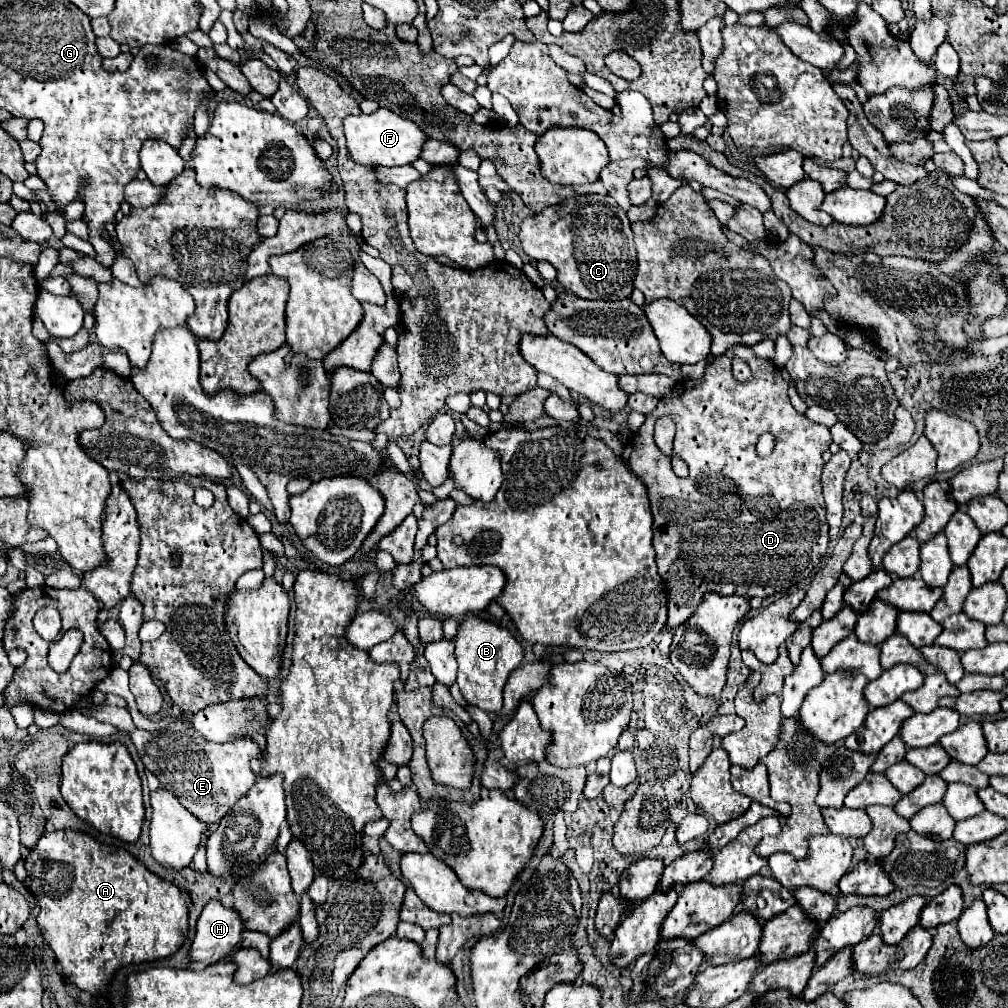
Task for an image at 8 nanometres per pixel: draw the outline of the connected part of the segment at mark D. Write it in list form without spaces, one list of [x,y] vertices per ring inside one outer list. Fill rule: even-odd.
[[[736,343],[732,347],[728,347],[728,351],[718,357],[716,361],[708,363],[704,375],[700,379],[684,379],[684,381],[678,381],[670,395],[662,397],[660,403],[656,405],[656,409],[646,415],[646,421],[644,425],[632,435],[630,439],[630,445],[634,445],[632,453],[630,453],[630,469],[640,475],[640,479],[646,483],[648,487],[648,497],[650,497],[650,503],[652,503],[652,515],[654,515],[654,549],[656,549],[656,565],[658,565],[658,573],[660,577],[664,579],[666,583],[666,595],[668,595],[668,623],[666,623],[666,629],[674,629],[678,627],[680,623],[684,623],[688,619],[688,615],[692,615],[692,611],[696,609],[696,605],[700,603],[700,599],[704,597],[704,593],[708,591],[720,591],[722,595],[742,595],[742,597],[768,597],[768,595],[774,595],[778,591],[786,591],[790,589],[792,585],[800,583],[802,579],[810,577],[810,573],[820,565],[822,557],[826,555],[826,549],[828,549],[828,521],[826,521],[826,511],[824,511],[824,497],[822,497],[822,485],[820,485],[820,475],[822,475],[822,469],[824,469],[824,461],[822,461],[822,453],[828,449],[828,445],[832,443],[832,437],[830,437],[830,429],[826,425],[820,425],[820,423],[814,423],[810,419],[806,419],[804,415],[800,415],[790,399],[788,399],[788,383],[784,381],[782,373],[776,369],[776,365],[772,361],[766,361],[766,359],[760,359],[754,355],[752,347],[748,345],[742,345],[742,343]],[[734,357],[740,357],[744,359],[752,373],[754,373],[754,381],[750,383],[738,383],[734,377],[732,377],[732,359]],[[660,415],[668,415],[674,419],[676,423],[676,437],[674,437],[674,455],[682,457],[688,467],[690,467],[690,475],[686,479],[680,479],[674,475],[672,471],[672,461],[668,455],[664,455],[656,445],[654,445],[654,421],[660,417]],[[762,433],[772,433],[774,435],[774,451],[768,455],[768,457],[760,457],[756,453],[756,443],[758,443],[758,437]]]

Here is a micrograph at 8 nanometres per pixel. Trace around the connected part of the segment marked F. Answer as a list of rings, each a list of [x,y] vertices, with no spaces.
[[[378,109],[372,115],[350,115],[344,119],[344,135],[346,135],[346,149],[350,159],[360,165],[406,165],[420,157],[420,147],[428,139],[412,121],[400,119],[392,115],[388,109]]]

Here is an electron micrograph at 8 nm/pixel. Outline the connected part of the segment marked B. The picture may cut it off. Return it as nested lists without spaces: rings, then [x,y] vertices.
[[[468,615],[458,629],[458,635],[454,639],[456,643],[456,661],[458,661],[458,685],[462,691],[462,697],[480,707],[482,711],[500,711],[502,707],[502,689],[508,679],[508,675],[520,667],[524,659],[524,649],[518,643],[518,639],[506,629],[492,621],[480,619],[476,615]]]

